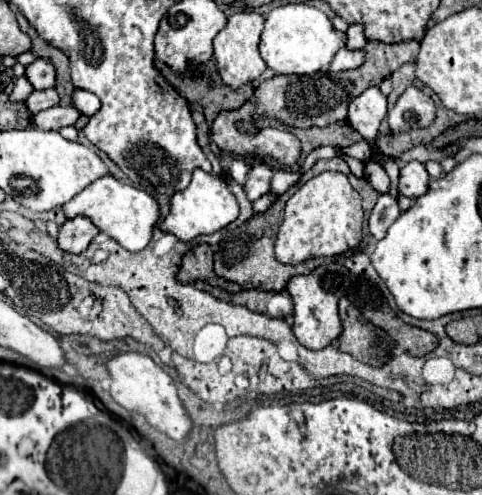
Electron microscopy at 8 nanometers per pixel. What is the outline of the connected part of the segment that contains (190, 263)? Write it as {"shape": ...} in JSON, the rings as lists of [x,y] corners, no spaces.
{"shape":[[[198,244],[194,248],[190,248],[184,258],[182,258],[182,264],[178,268],[178,282],[182,284],[188,284],[188,282],[194,282],[194,280],[206,280],[210,282],[212,286],[220,286],[228,292],[240,292],[242,288],[234,282],[228,282],[224,278],[218,278],[214,274],[214,268],[212,268],[212,248],[208,244]]]}

